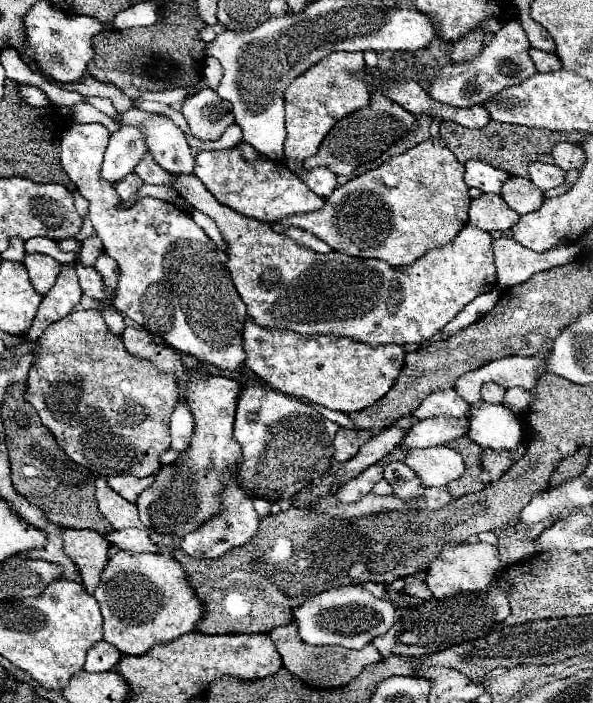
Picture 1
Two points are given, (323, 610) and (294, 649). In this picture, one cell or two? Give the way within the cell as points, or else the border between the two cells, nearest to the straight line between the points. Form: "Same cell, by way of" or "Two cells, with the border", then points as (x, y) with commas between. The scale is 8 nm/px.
Two cells, with the border (293, 623), (298, 625), (299, 639), (312, 644), (312, 646), (336, 645), (359, 650), (366, 646), (366, 644), (371, 644)

